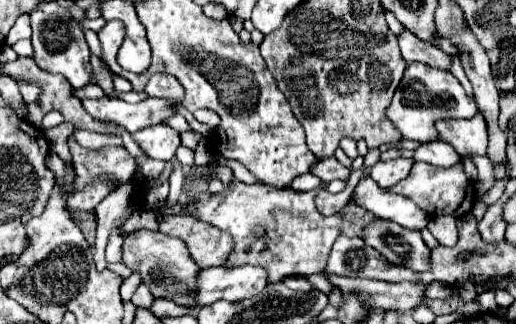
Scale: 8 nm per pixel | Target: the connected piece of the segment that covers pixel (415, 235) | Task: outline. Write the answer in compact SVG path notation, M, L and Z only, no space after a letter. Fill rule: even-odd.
M375 219L365 227L363 241L393 263L403 263L413 271L429 269L429 247L417 229L405 229L389 219Z

